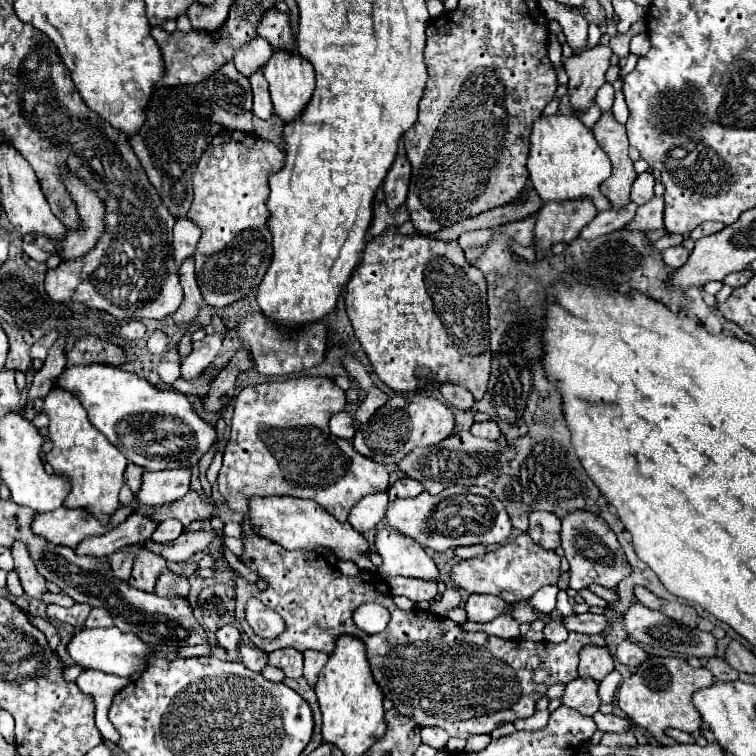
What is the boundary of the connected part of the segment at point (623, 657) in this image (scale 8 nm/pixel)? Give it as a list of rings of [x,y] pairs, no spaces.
[[[623,640],[623,642],[617,646],[615,658],[617,658],[617,662],[623,664],[623,666],[639,666],[639,664],[647,658],[647,652],[641,650],[635,642]]]

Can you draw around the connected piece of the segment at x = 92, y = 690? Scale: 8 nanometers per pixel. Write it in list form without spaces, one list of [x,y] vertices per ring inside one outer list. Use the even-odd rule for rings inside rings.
[[[83,670],[75,682],[81,688],[81,692],[85,692],[87,696],[91,696],[95,700],[95,722],[97,722],[101,736],[109,738],[111,742],[117,744],[119,736],[107,718],[107,710],[113,702],[113,696],[121,688],[125,688],[131,680],[121,678],[121,676],[113,676],[113,674],[101,672],[101,670]]]

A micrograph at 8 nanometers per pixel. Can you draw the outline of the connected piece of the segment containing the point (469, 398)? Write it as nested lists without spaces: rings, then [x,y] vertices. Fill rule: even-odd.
[[[443,384],[439,388],[439,392],[441,392],[441,396],[445,398],[445,402],[449,406],[455,406],[455,408],[461,408],[461,410],[471,410],[471,406],[475,402],[475,398],[473,398],[473,394],[469,390],[459,388],[455,384]]]

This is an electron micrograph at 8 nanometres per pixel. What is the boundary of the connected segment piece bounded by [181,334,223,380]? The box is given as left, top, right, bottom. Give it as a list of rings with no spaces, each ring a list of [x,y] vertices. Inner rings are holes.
[[[207,334],[203,340],[193,342],[191,354],[181,362],[181,378],[193,380],[199,374],[203,374],[219,354],[221,342],[223,342],[221,334]]]

